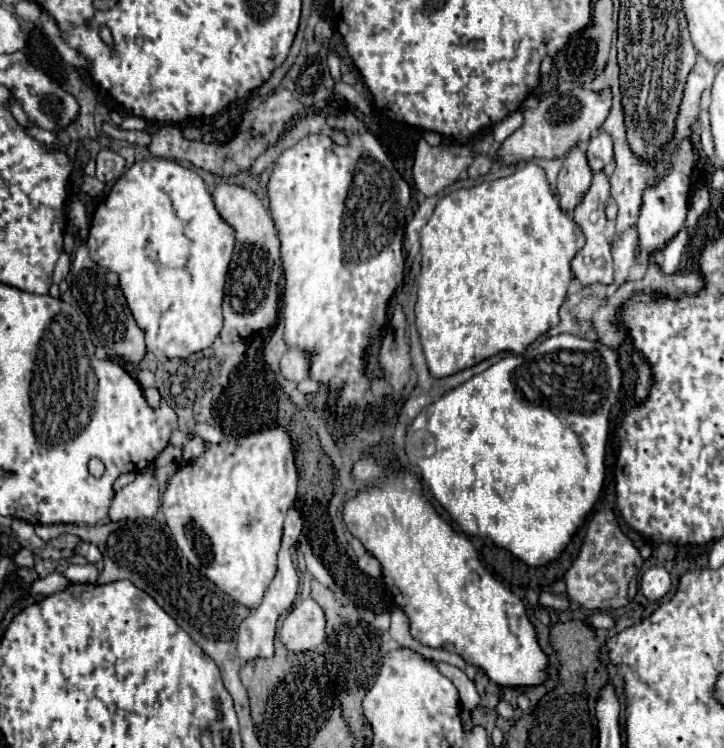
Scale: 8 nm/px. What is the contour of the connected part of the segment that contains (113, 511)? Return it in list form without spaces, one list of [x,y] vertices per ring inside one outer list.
[[[144,471],[136,475],[132,483],[114,493],[110,503],[110,519],[112,521],[150,520],[160,505],[160,487],[154,479],[152,471]]]

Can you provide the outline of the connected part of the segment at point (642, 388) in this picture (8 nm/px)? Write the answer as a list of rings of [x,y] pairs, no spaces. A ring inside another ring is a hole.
[[[636,361],[634,363],[638,379],[636,379],[636,401],[644,401],[648,395],[648,389],[652,385],[652,371],[646,361]]]

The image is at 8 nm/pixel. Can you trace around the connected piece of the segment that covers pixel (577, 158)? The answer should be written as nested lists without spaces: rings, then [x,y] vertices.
[[[578,145],[566,155],[564,165],[558,173],[558,195],[562,211],[572,211],[584,197],[592,181],[592,169],[588,165],[584,149]]]

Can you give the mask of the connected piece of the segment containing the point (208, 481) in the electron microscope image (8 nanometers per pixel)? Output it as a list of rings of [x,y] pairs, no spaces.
[[[282,425],[270,427],[222,443],[206,443],[204,453],[180,467],[170,479],[162,497],[166,523],[184,557],[198,567],[220,591],[246,607],[260,605],[264,591],[276,575],[276,555],[282,541],[282,523],[298,493],[298,473],[290,431]]]

